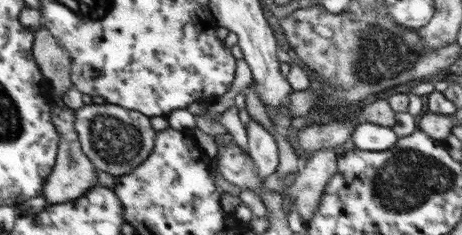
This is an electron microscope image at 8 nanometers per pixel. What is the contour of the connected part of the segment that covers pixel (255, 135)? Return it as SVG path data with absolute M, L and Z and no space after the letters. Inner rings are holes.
M252 120L247 124L248 155L257 165L257 176L265 181L269 175L275 173L279 164L279 151L275 139L261 124Z

